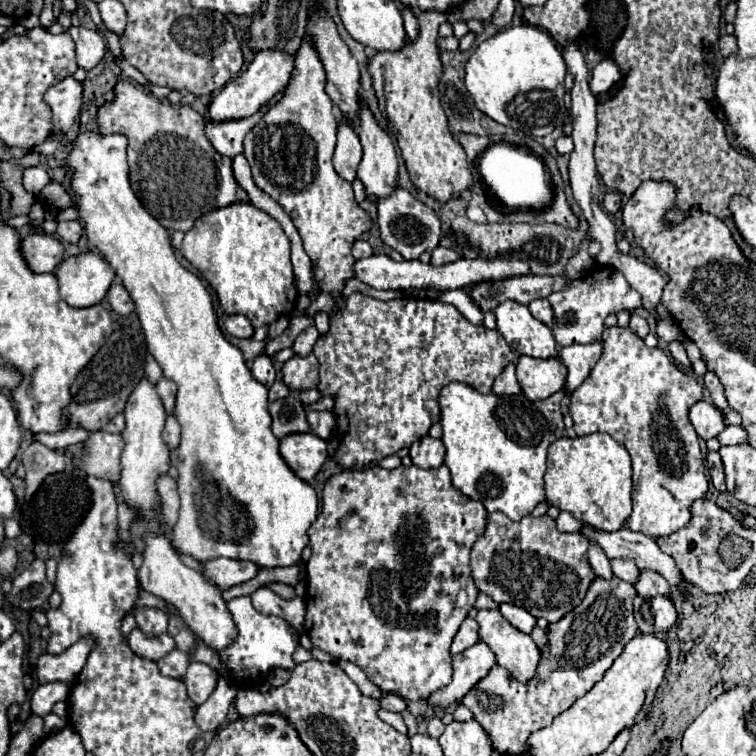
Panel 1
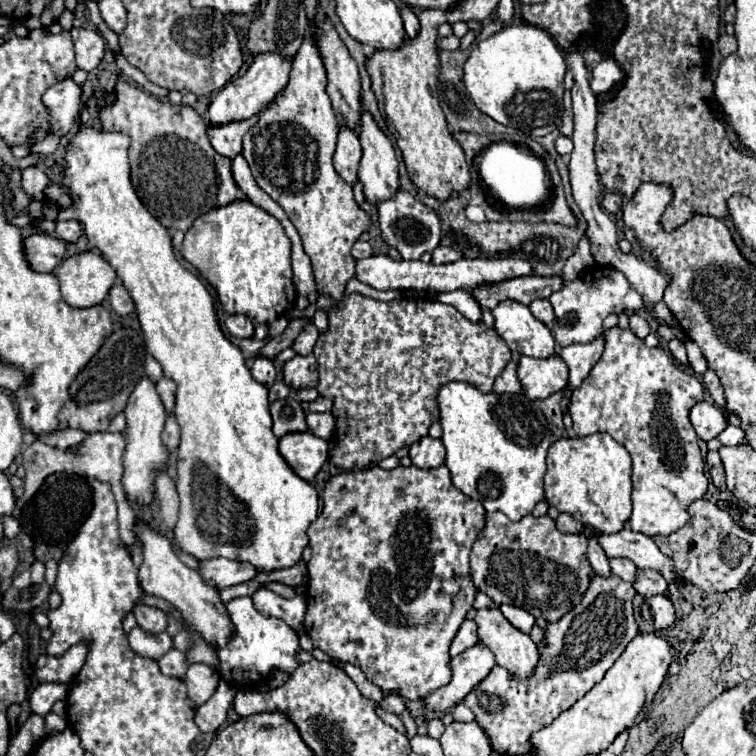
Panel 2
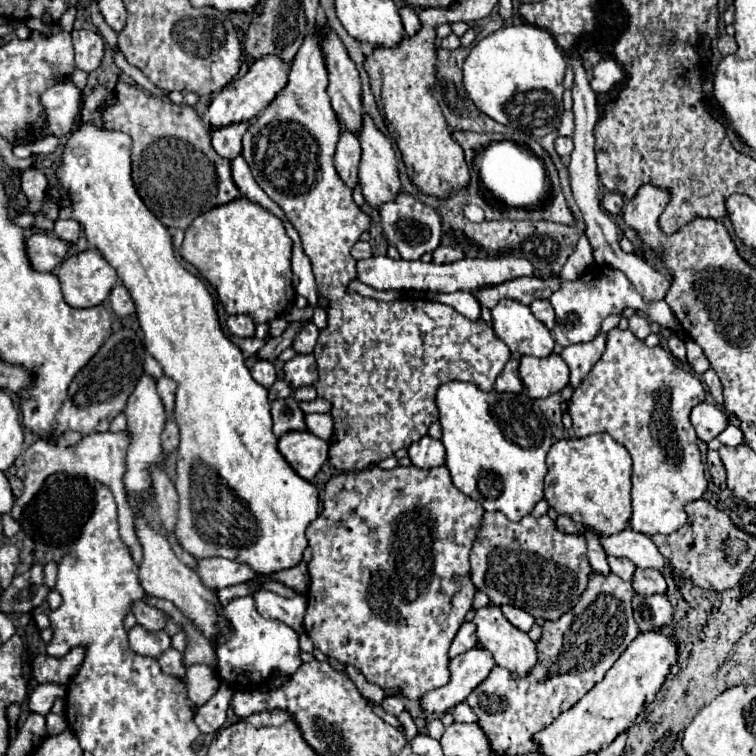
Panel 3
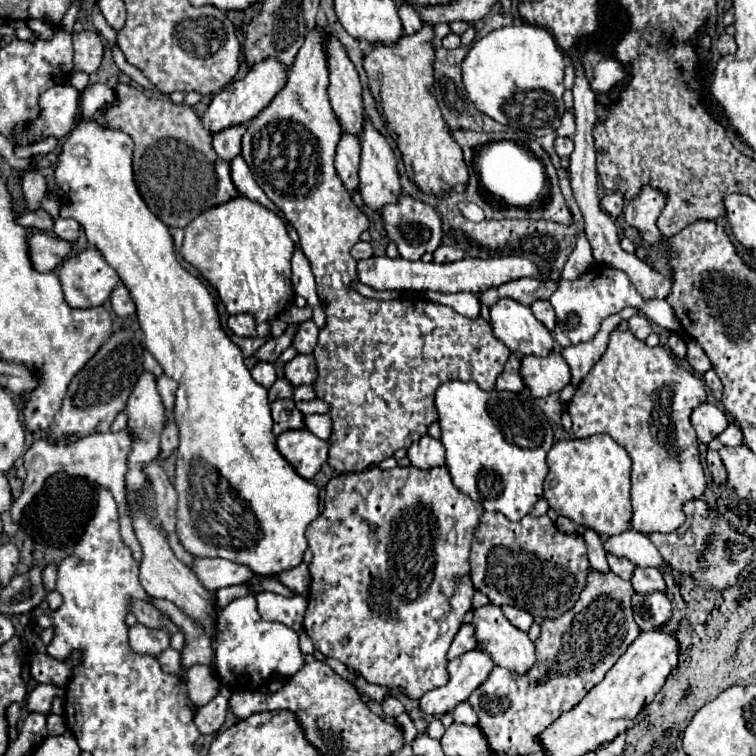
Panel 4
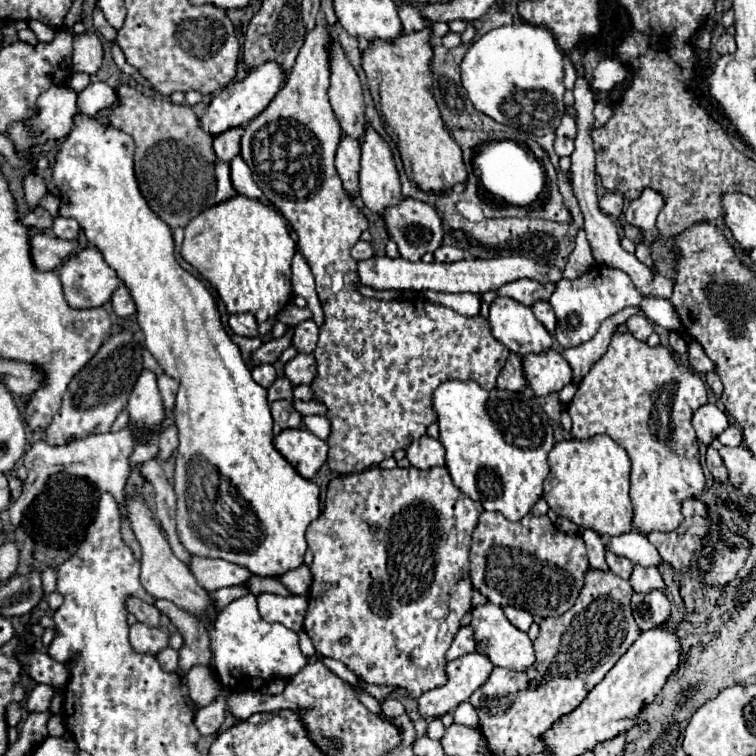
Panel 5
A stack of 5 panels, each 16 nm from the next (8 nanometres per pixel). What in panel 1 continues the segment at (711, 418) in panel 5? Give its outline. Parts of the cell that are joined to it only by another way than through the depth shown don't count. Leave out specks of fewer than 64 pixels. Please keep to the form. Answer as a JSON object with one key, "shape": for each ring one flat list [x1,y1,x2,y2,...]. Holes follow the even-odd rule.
{"shape":[[696,402,692,408,690,408,690,422,696,430,696,434,702,438,702,440,710,440,714,436,718,436,726,424,724,424,724,416,722,412,710,404,710,402]]}

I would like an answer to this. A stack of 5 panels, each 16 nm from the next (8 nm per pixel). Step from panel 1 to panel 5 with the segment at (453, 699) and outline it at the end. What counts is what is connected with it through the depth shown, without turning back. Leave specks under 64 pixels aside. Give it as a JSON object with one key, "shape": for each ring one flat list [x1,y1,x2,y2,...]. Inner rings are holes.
{"shape":[[478,652,452,660,446,666,446,684,424,692,418,698,418,712,424,718,438,718,446,712,454,712,458,704,466,702,472,692,476,692,488,680,492,668,492,662]]}

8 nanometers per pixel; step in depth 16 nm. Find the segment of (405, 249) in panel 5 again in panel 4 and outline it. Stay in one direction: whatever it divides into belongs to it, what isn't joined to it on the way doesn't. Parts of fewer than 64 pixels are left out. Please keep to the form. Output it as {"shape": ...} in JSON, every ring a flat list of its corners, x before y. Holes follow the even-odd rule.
{"shape":[[400,196,398,204,384,206,382,222,388,238,398,246,400,256,406,260,420,260,422,254,434,252,442,244,442,222,438,212,412,196]]}

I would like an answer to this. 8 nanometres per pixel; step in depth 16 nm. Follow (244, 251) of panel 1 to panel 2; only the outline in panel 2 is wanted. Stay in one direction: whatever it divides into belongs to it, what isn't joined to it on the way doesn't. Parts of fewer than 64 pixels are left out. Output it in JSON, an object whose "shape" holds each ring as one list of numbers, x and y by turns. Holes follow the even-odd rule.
{"shape":[[234,200,226,206,214,208,198,216,184,236,180,254,216,288,218,300,222,302,226,312,242,312,250,316,254,324,266,324,276,320,296,302,296,290,292,284,290,268,290,250,292,242,286,236,278,218,252,204,250,200]]}

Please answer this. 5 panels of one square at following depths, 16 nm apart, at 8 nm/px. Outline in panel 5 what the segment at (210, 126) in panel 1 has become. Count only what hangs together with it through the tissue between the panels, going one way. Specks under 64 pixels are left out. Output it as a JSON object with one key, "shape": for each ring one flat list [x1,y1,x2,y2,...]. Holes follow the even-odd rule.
{"shape":[[232,128,232,130,226,130,224,134,214,138,214,152,216,152,218,160,230,162,240,152,242,132,244,132,244,128]]}

